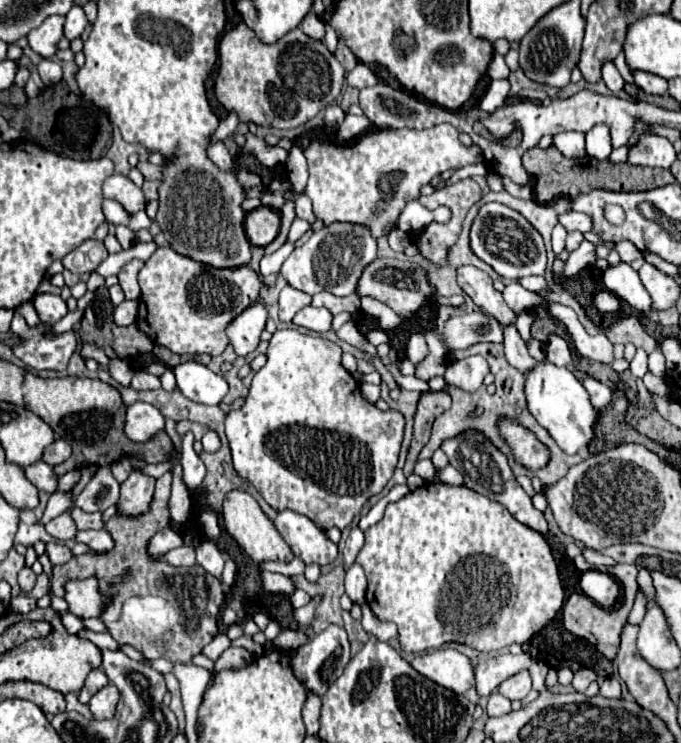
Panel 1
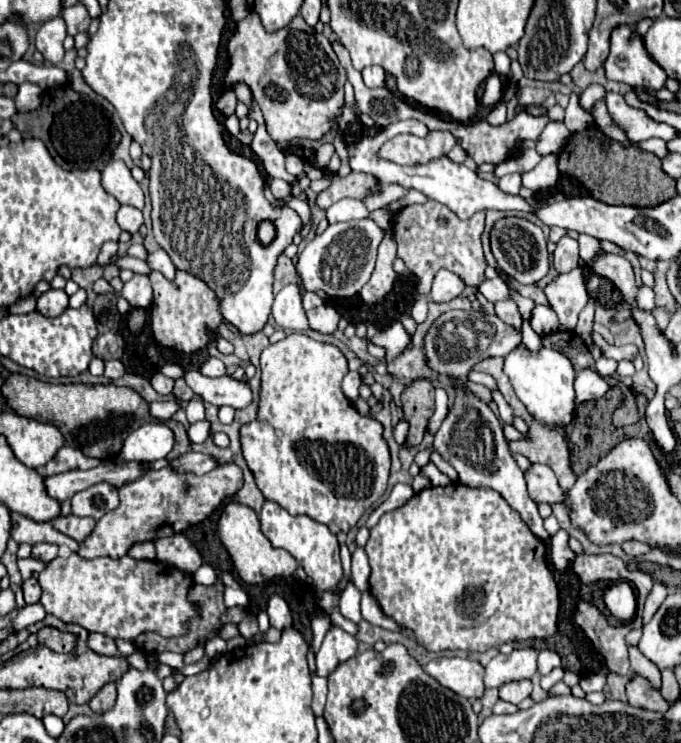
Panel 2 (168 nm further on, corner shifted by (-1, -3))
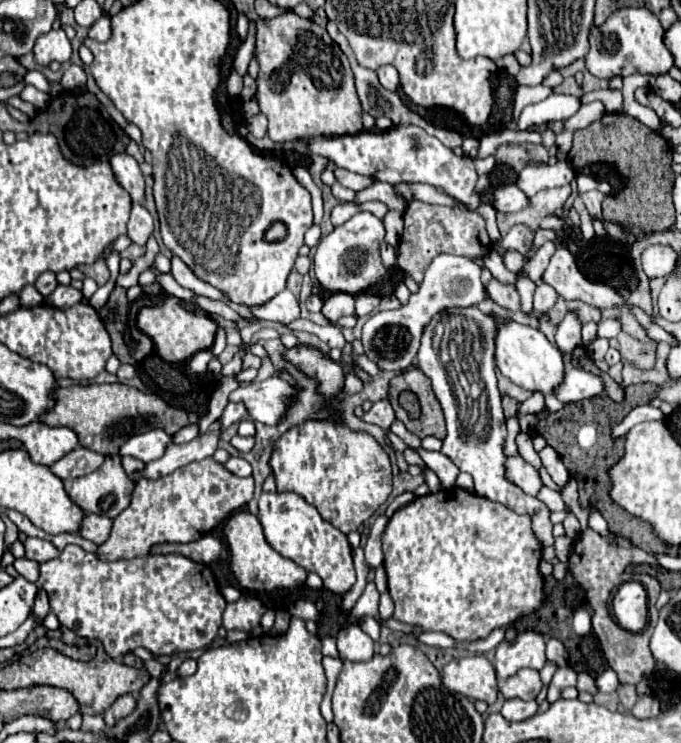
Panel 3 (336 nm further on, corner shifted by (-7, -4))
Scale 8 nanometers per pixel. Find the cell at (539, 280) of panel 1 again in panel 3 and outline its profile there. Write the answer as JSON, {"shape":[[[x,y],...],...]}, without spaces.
{"shape":[[[568,313],[566,319],[556,329],[556,347],[564,353],[564,363],[568,365],[572,361],[572,351],[582,345],[580,337],[580,321],[574,313]]]}

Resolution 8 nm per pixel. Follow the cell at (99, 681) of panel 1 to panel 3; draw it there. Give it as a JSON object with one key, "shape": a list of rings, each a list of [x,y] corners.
{"shape":[[[122,695],[120,699],[116,699],[116,703],[104,713],[104,721],[108,727],[114,727],[116,721],[120,721],[122,717],[128,717],[134,711],[136,699],[132,695]]]}

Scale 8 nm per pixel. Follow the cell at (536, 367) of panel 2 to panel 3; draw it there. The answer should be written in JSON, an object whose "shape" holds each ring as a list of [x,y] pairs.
{"shape":[[[490,313],[490,317],[494,319],[494,325],[498,325],[498,333],[496,333],[496,339],[494,339],[496,341],[496,351],[494,351],[496,367],[508,379],[512,379],[516,385],[522,385],[528,391],[542,391],[544,395],[554,393],[556,385],[564,377],[562,353],[536,327],[498,317],[494,313]]]}

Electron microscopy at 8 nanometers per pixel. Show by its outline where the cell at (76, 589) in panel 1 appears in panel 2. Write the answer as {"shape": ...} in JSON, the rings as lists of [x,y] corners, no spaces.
{"shape":[[[70,554],[68,558],[52,560],[40,572],[42,586],[42,606],[48,614],[64,620],[66,624],[78,624],[86,630],[102,632],[108,638],[124,638],[134,640],[142,632],[158,632],[162,636],[180,636],[186,632],[186,622],[196,614],[194,606],[186,600],[186,592],[192,584],[192,576],[176,570],[170,564],[162,564],[158,560],[134,560],[130,556],[122,558],[94,558],[84,560],[78,554]]]}

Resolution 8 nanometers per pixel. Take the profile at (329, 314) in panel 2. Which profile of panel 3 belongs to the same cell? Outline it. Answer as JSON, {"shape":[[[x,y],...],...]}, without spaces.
{"shape":[[[332,293],[322,307],[322,315],[330,321],[338,321],[342,315],[354,315],[354,295]]]}

